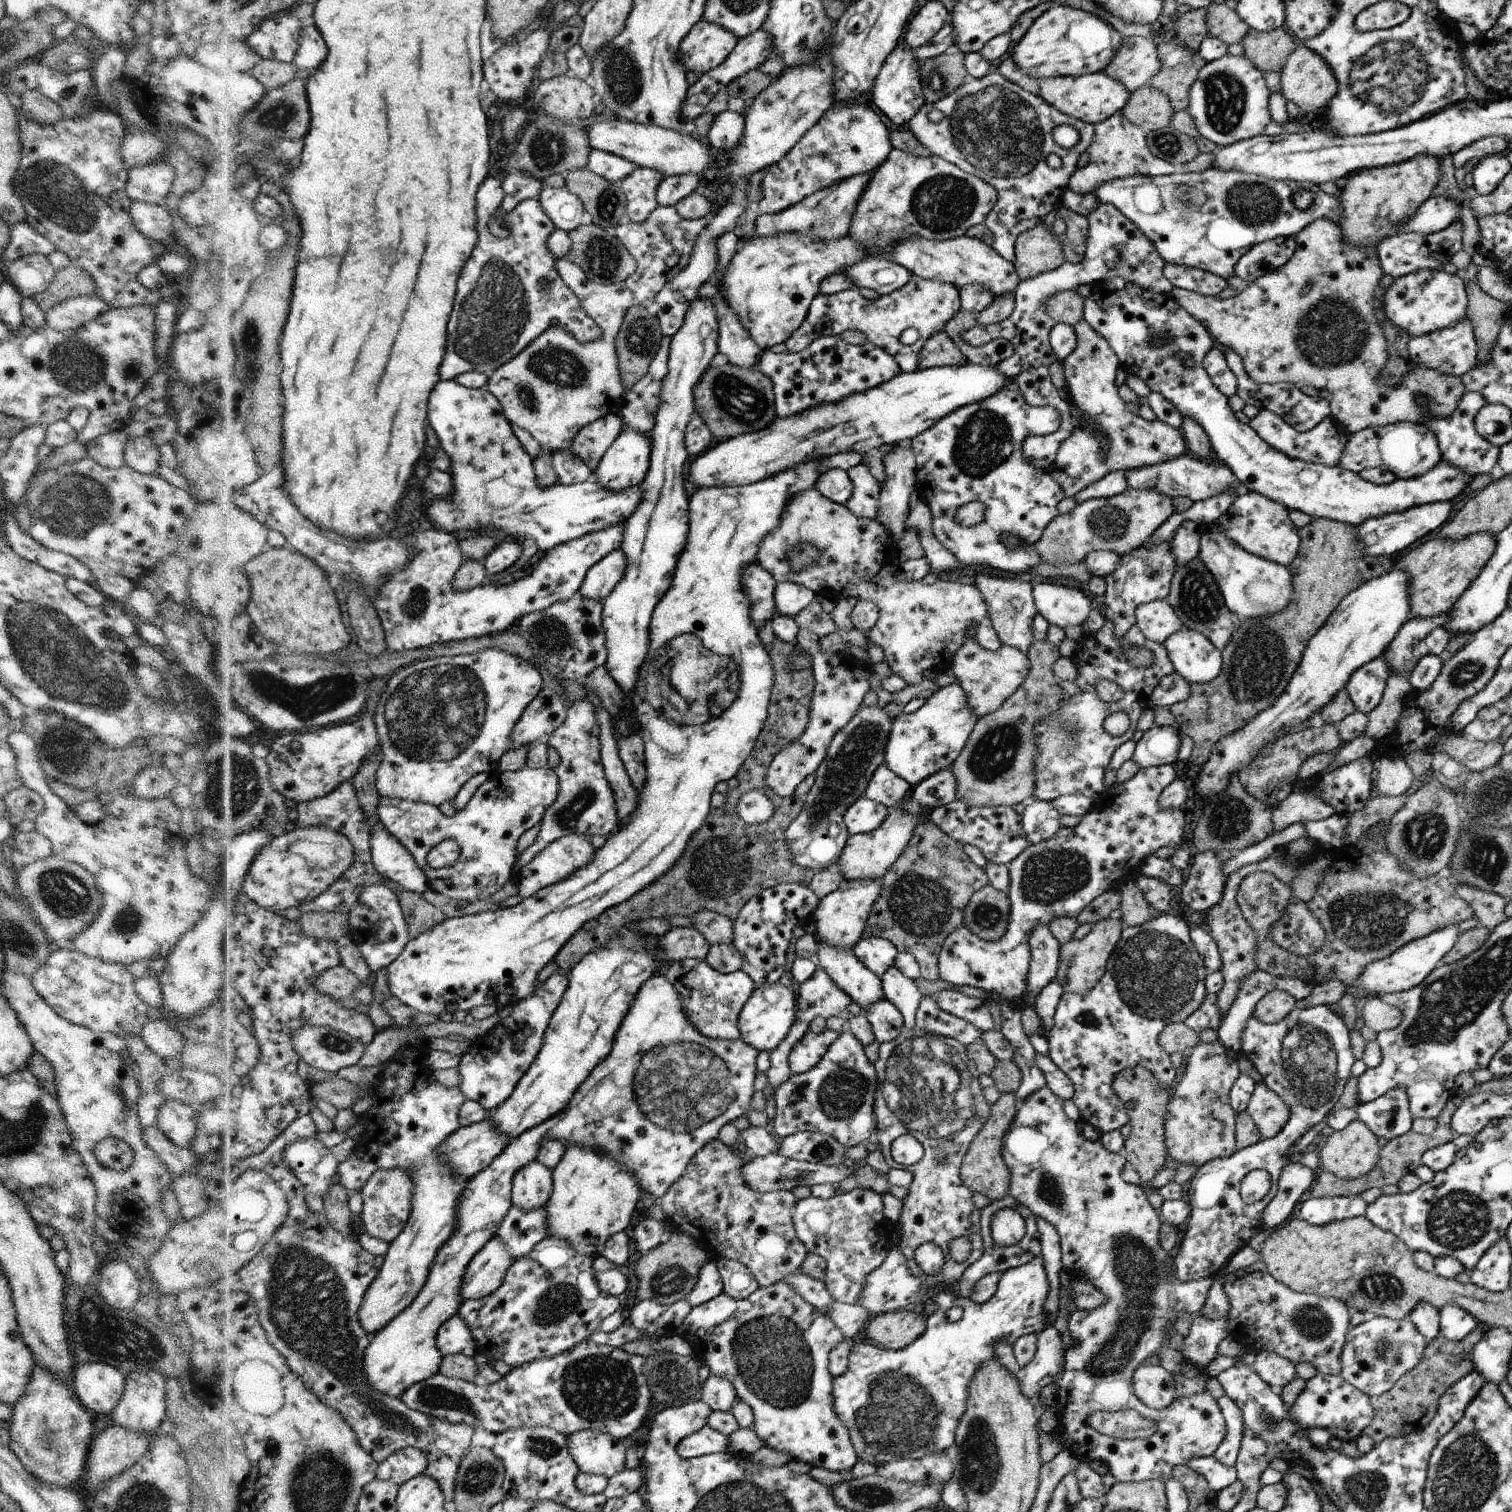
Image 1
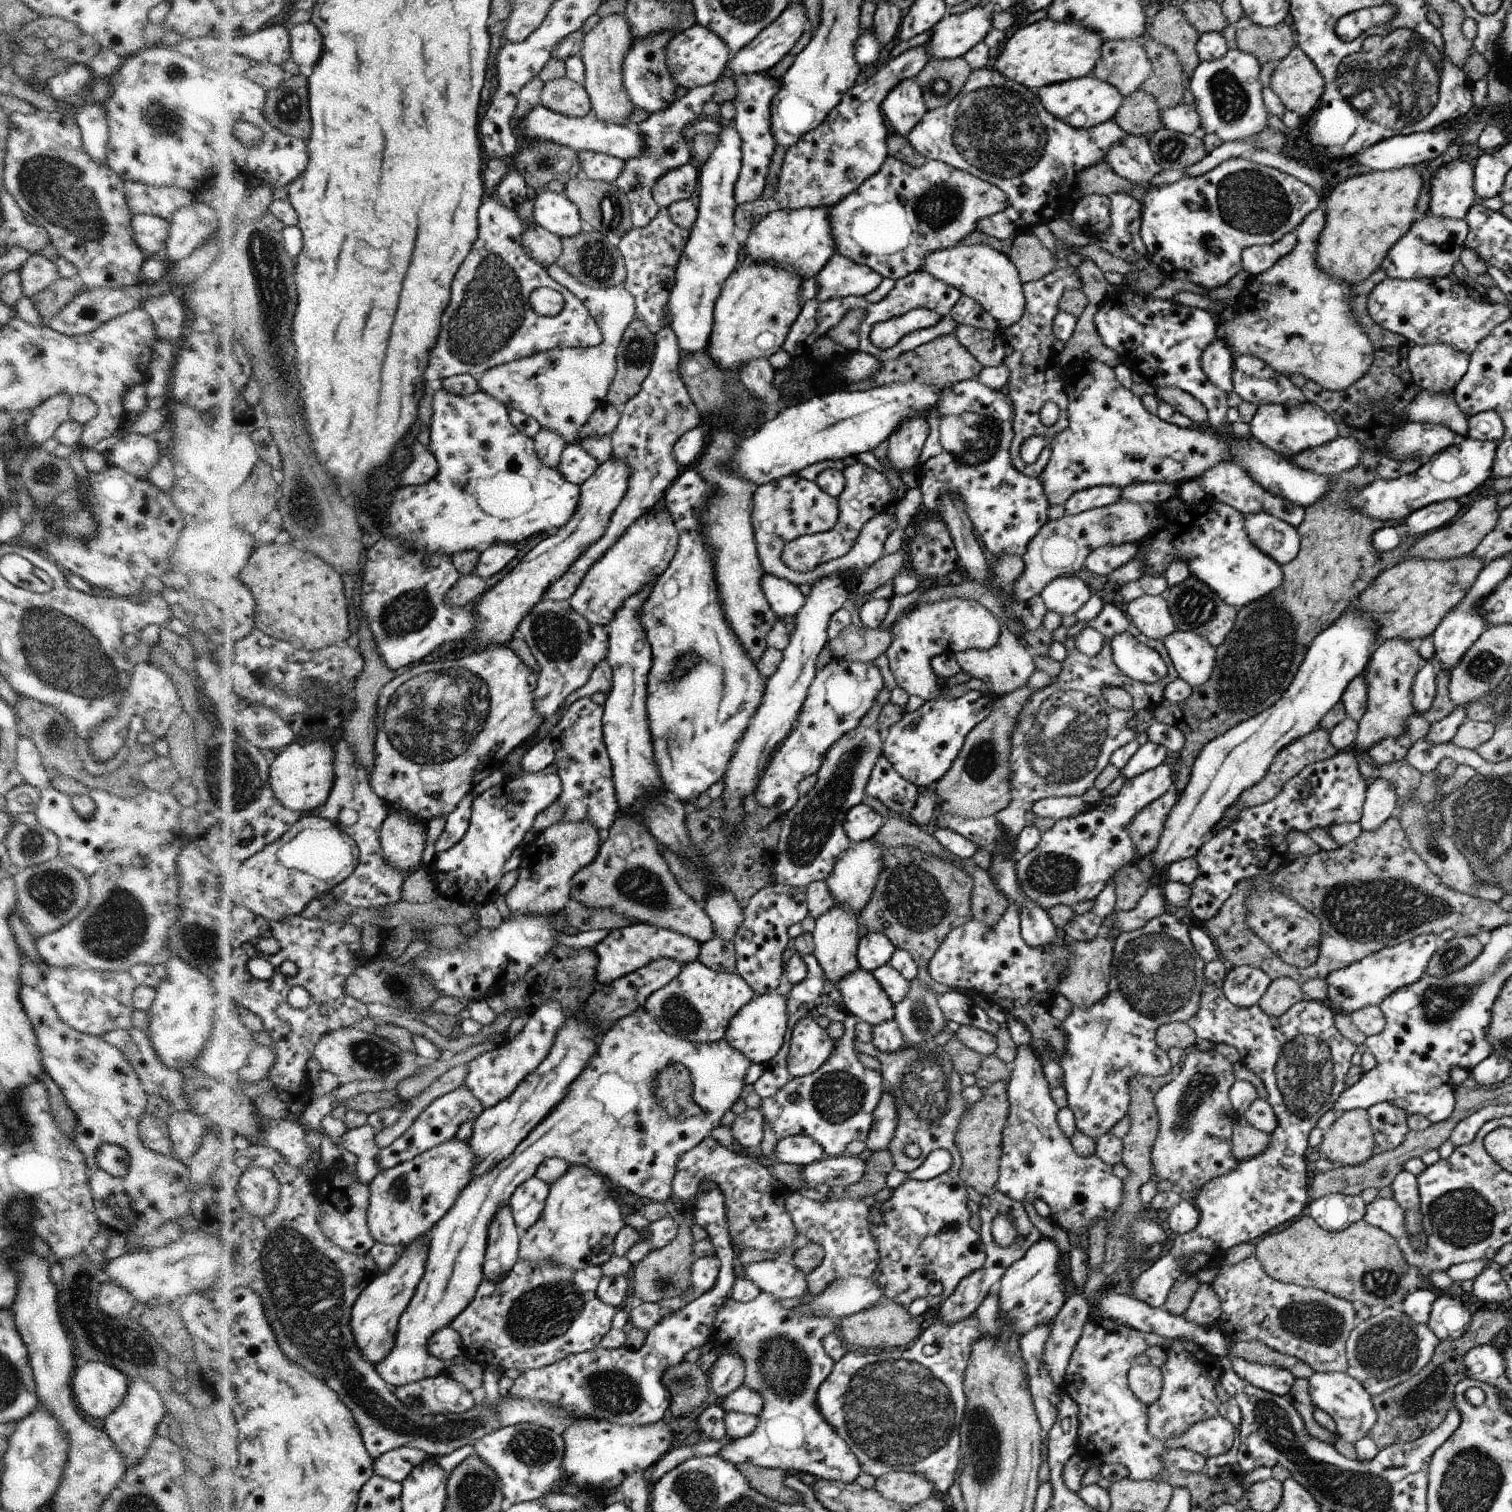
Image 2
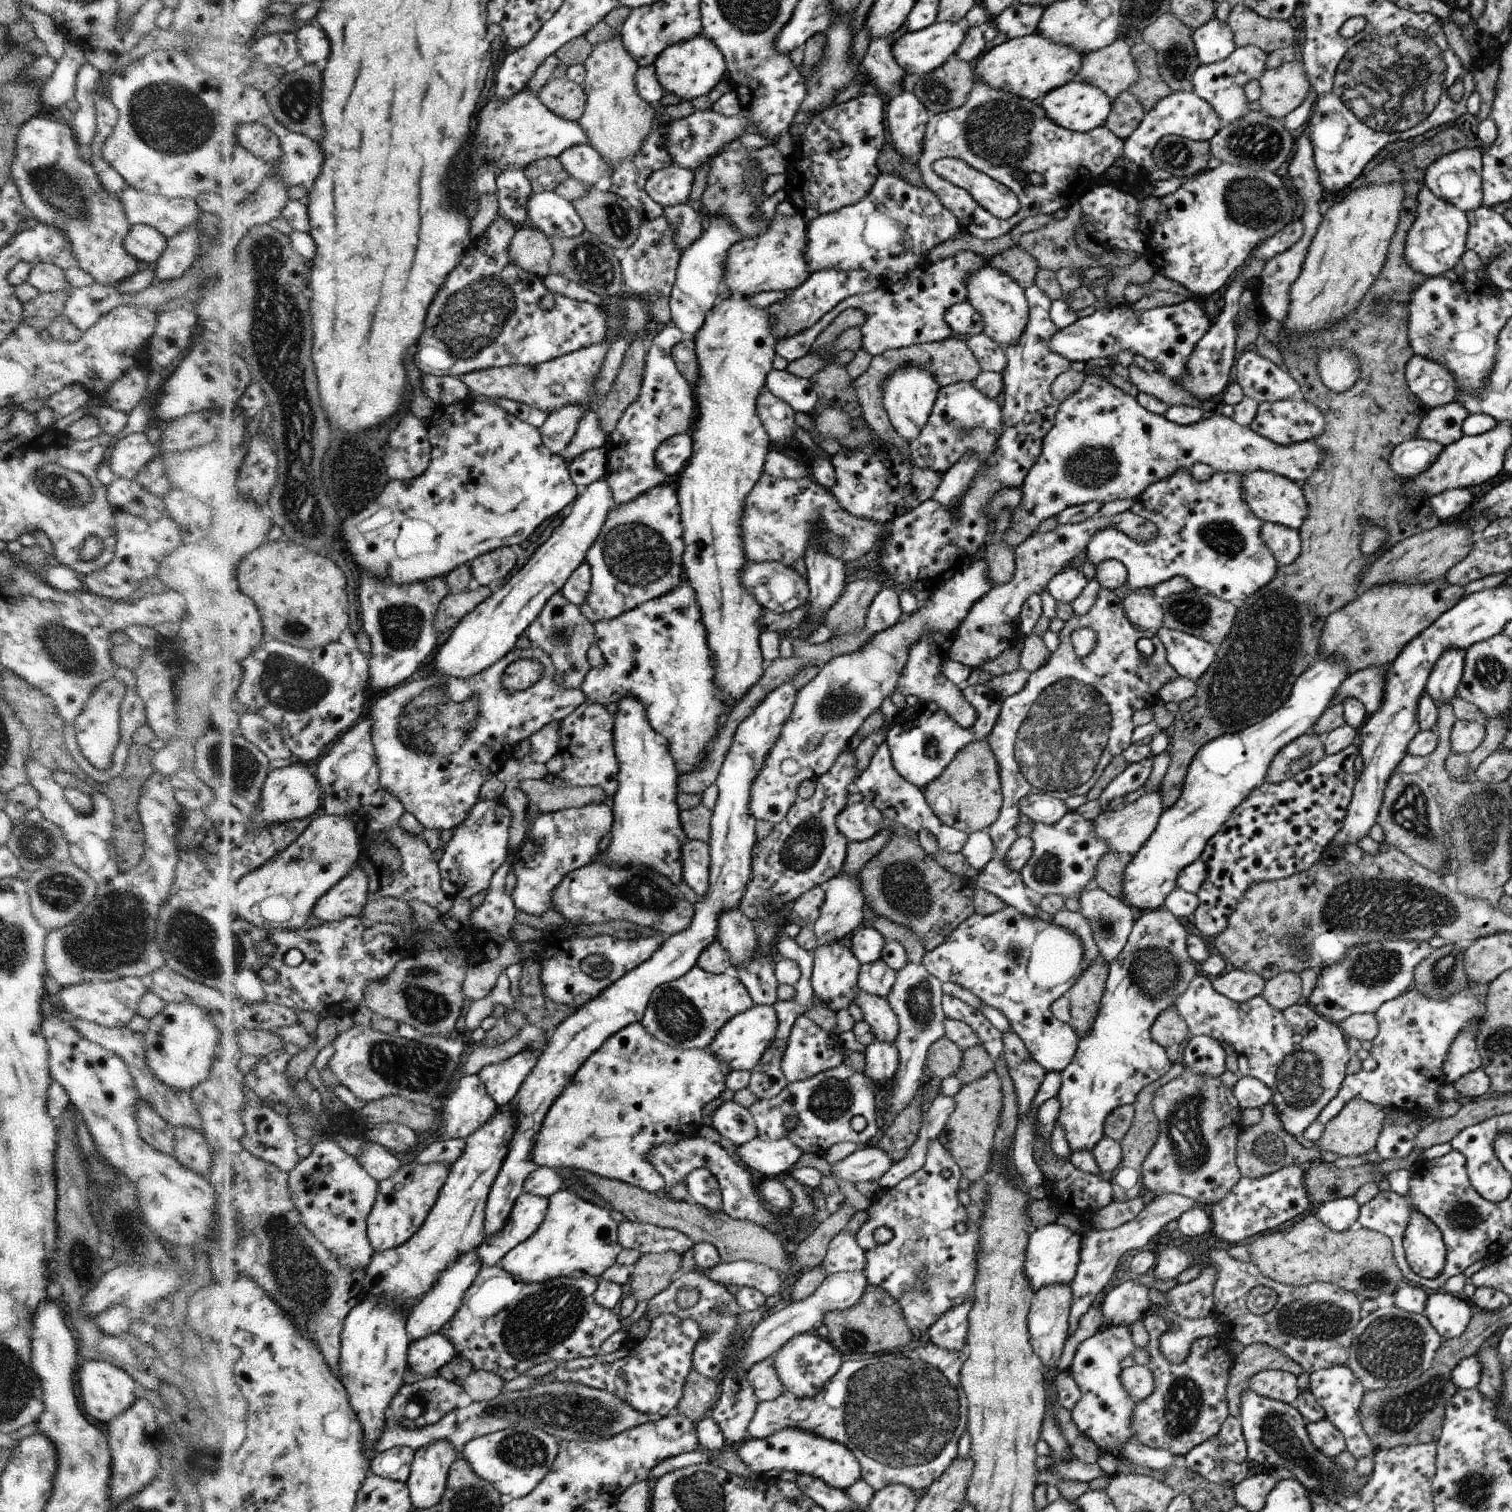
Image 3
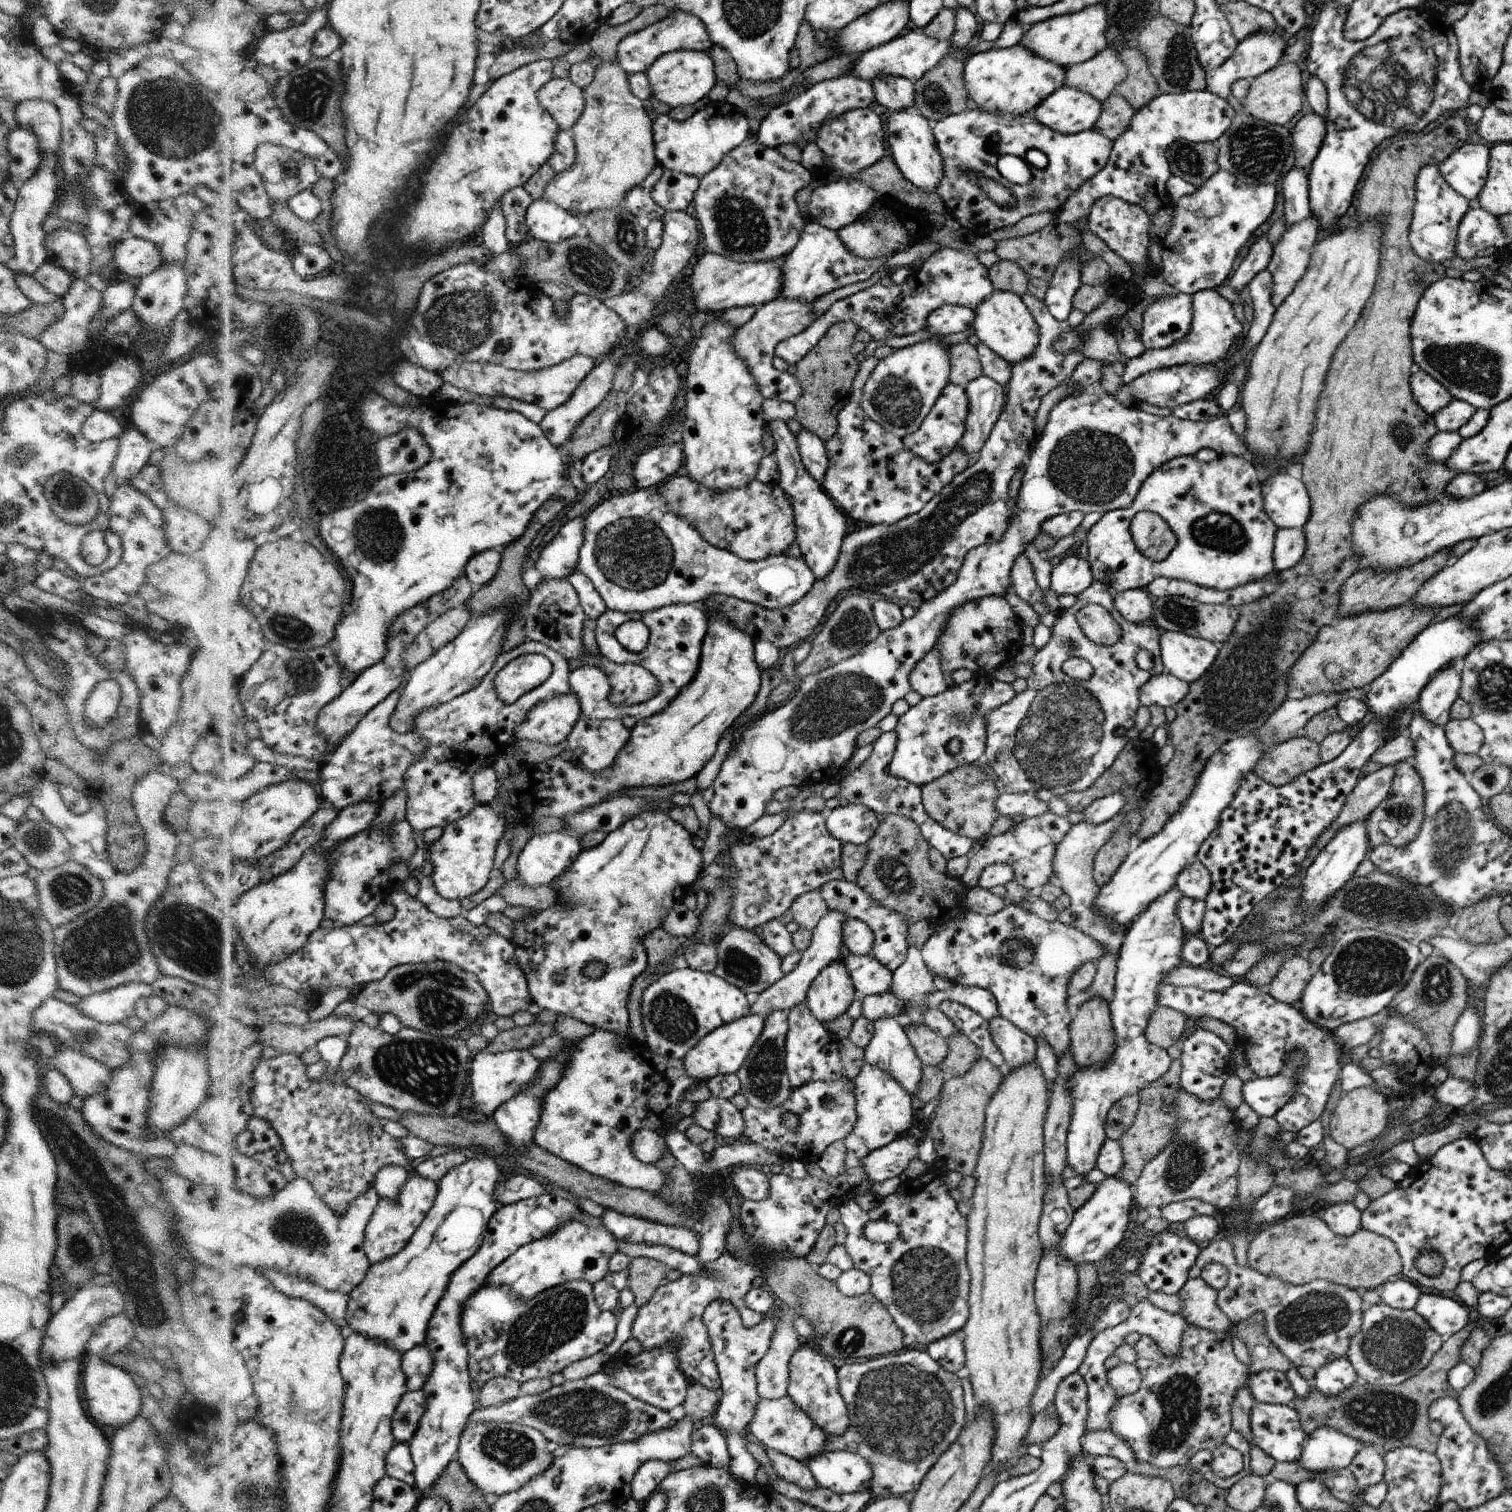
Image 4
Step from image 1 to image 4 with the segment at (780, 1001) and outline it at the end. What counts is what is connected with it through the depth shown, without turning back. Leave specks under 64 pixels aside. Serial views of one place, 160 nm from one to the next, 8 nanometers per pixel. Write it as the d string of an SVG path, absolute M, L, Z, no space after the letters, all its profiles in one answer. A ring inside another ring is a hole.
M750 1014L714 1030L683 1059L684 1070L688 1072L689 1076L703 1083L718 1075L737 1073L749 1060L749 1054L752 1052L753 1046L757 1044L758 1038L764 1032L765 1020L766 1017L760 1014Z

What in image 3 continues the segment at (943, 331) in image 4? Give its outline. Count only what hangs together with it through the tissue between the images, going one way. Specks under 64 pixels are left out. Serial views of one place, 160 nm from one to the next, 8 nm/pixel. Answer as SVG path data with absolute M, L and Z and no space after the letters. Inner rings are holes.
M970 302L954 305L945 314L946 323L953 328L955 336L966 337L984 332L985 320L978 314L977 308Z

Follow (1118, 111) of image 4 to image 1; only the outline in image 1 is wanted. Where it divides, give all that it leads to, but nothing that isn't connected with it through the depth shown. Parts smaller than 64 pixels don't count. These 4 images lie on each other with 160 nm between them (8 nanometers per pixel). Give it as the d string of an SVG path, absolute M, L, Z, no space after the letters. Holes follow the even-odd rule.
M1146 84L1130 96L1128 104L1120 112L1122 116L1126 117L1133 125L1139 126L1143 131L1149 133L1164 127L1167 127L1174 113L1171 107L1169 98L1158 89Z

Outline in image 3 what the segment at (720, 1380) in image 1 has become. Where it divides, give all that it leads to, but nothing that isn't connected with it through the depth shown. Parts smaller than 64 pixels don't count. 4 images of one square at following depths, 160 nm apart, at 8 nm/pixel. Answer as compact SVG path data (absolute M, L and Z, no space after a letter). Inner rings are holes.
M860 1271L838 1272L826 1276L826 1280L808 1298L793 1302L780 1312L762 1319L759 1322L760 1324L754 1328L748 1340L741 1344L739 1351L742 1360L738 1360L736 1366L740 1370L748 1372L754 1364L773 1356L780 1349L780 1346L786 1344L790 1338L798 1336L798 1334L815 1332L818 1326L822 1324L826 1312L834 1312L834 1310L842 1312L842 1310L848 1310L848 1308L860 1304L860 1298L864 1296L866 1286L866 1276Z

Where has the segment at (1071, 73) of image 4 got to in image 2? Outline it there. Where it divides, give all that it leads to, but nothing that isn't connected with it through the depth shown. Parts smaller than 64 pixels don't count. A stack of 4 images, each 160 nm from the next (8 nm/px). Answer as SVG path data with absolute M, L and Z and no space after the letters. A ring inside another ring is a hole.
M1136 39L1106 41L1092 75L1117 87L1124 98L1136 92L1153 74L1150 58Z

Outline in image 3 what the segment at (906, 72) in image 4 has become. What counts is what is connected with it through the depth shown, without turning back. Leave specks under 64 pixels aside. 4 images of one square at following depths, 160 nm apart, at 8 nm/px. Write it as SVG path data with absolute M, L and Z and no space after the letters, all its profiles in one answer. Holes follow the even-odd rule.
M966 19L959 22L936 22L928 28L916 32L901 32L894 38L892 43L892 56L896 63L904 70L913 74L927 74L938 69L961 48L970 32L970 26Z

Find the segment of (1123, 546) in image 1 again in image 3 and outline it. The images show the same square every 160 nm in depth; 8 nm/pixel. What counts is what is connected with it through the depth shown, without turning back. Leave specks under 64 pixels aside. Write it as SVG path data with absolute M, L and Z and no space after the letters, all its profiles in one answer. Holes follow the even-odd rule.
M1125 511L1112 516L1094 514L1086 521L1077 524L1058 524L1052 532L1046 534L1037 532L1033 537L1026 538L1026 541L1015 549L1014 577L1006 585L993 587L973 606L968 617L957 629L957 638L947 658L975 670L979 669L986 660L995 660L1006 648L1014 646L1016 638L1020 638L1020 632L1014 630L1014 625L1020 617L1022 604L1032 594L1042 594L1044 588L1048 587L1049 581L1062 572L1064 566L1066 567L1075 557L1082 554L1082 551L1085 552L1088 542L1104 528L1116 528L1129 538L1137 539L1138 542L1148 542L1155 534L1156 526L1134 512Z

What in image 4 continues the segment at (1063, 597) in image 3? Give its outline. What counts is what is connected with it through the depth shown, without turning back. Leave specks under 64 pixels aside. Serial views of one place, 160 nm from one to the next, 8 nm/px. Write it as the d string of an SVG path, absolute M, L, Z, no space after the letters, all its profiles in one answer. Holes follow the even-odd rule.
M1073 554L1053 567L1051 588L1060 596L1068 594L1077 597L1094 580L1089 562Z

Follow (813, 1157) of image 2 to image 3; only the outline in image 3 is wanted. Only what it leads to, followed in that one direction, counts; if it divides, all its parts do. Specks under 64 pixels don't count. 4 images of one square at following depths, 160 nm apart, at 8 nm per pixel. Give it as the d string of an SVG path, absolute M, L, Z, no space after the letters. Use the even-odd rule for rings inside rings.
M756 1137L736 1150L741 1162L746 1162L746 1167L763 1178L781 1178L787 1175L789 1168L794 1166L804 1153L796 1142L788 1138L769 1140Z

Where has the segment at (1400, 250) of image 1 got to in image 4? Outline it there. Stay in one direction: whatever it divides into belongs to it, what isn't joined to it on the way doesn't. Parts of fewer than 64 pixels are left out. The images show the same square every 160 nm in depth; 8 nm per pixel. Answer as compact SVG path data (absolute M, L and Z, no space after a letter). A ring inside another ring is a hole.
M1438 165L1424 166L1416 178L1415 206L1408 236L1408 242L1416 256L1432 264L1455 258L1457 230L1471 207L1462 194L1456 193L1456 190L1446 184L1446 180L1442 180Z

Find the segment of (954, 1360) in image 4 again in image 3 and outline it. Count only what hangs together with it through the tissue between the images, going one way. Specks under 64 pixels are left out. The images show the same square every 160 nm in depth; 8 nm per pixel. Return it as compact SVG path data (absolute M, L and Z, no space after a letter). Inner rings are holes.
M972 1296L962 1305L954 1306L951 1310L946 1310L935 1325L930 1326L928 1331L930 1341L936 1346L942 1346L946 1350L965 1349L965 1341L968 1337L969 1314L974 1306Z

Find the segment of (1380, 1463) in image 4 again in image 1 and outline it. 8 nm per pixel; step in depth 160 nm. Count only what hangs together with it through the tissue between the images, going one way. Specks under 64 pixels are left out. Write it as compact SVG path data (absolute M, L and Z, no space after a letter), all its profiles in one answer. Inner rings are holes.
M1317 1373L1314 1378L1306 1381L1304 1390L1289 1411L1291 1417L1294 1417L1305 1430L1324 1427L1330 1431L1332 1437L1344 1442L1355 1441L1360 1437L1376 1413L1370 1396L1346 1382L1341 1374L1323 1375L1322 1373Z

